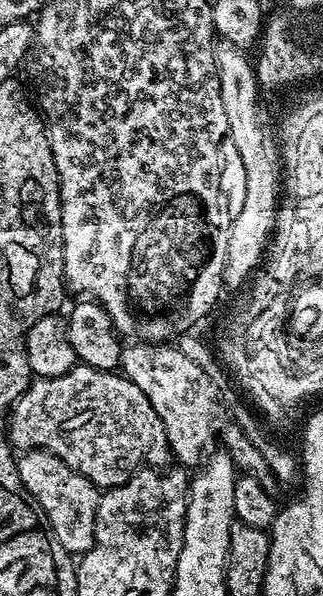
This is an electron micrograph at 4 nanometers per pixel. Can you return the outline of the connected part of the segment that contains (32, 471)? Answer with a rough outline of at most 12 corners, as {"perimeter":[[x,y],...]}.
{"perimeter":[[49,451],[16,471],[56,540],[79,557],[96,544],[101,488]]}

